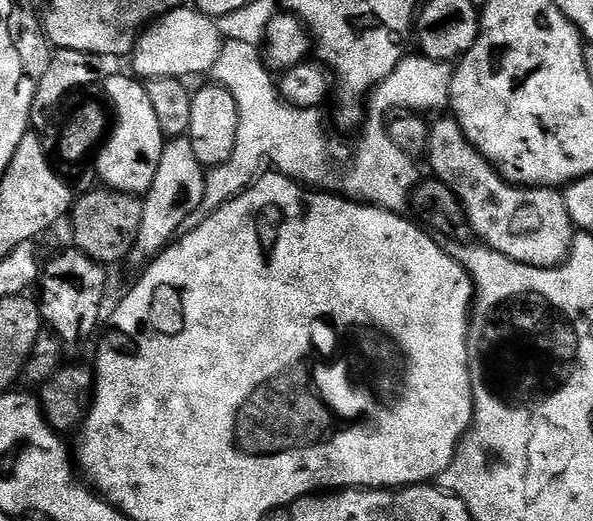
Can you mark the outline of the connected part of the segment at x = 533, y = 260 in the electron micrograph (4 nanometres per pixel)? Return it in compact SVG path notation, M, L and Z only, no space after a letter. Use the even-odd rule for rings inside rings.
M454 118L431 124L431 145L426 159L431 160L435 176L456 196L466 223L487 247L522 264L538 268L555 268L571 253L577 229L565 210L562 191L553 188L520 188L510 184L479 153Z

